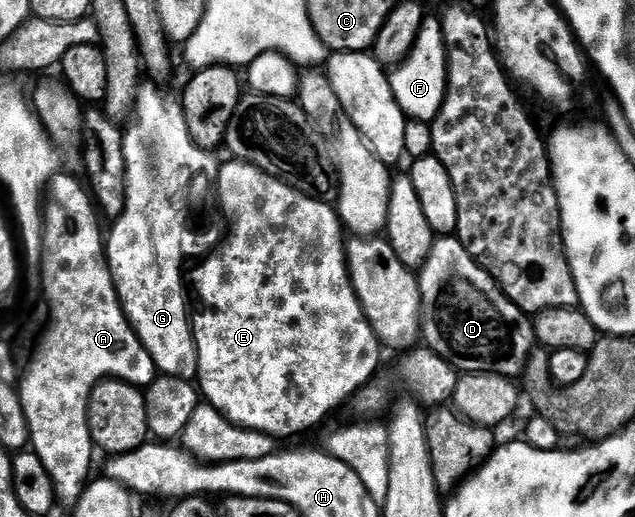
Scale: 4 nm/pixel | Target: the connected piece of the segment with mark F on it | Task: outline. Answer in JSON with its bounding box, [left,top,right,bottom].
[389,16,448,123]

